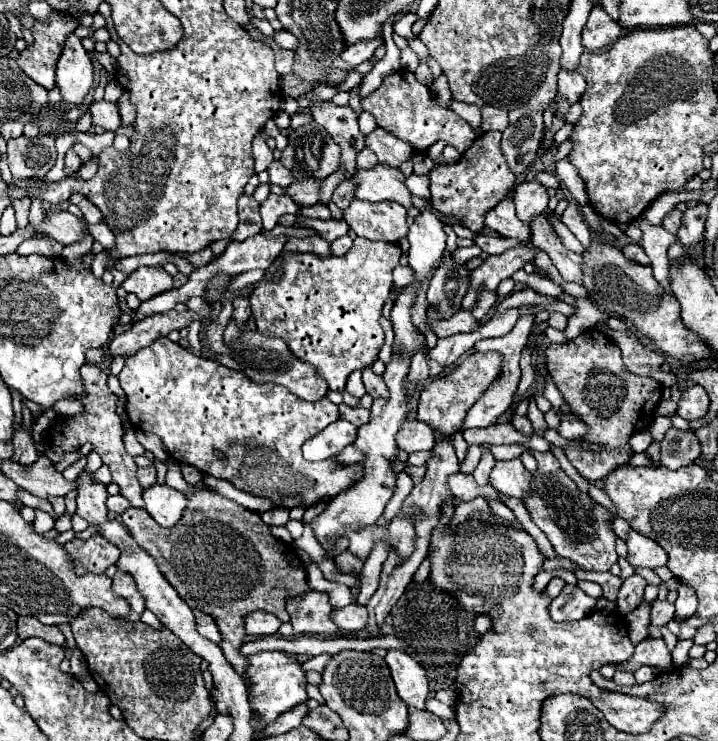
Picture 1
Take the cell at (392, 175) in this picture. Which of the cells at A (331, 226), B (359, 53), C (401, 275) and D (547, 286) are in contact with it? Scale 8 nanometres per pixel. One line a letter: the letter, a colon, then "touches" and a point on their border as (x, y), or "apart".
A: apart
B: apart
C: apart
D: apart

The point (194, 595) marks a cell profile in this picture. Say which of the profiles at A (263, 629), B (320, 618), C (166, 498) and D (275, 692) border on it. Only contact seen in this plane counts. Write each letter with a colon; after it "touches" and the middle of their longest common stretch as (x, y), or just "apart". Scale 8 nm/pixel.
A: touches (261, 610)
B: touches (291, 597)
C: touches (160, 524)
D: touches (248, 667)

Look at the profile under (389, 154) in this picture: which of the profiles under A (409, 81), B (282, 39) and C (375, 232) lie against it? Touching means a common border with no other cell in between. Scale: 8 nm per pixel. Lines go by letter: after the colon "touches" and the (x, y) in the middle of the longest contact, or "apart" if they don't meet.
A: touches (398, 138)
B: apart
C: apart

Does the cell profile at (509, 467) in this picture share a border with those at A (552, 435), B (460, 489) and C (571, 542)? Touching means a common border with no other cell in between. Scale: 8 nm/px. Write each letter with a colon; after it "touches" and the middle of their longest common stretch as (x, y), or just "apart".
A: apart
B: touches (494, 488)
C: touches (530, 487)

